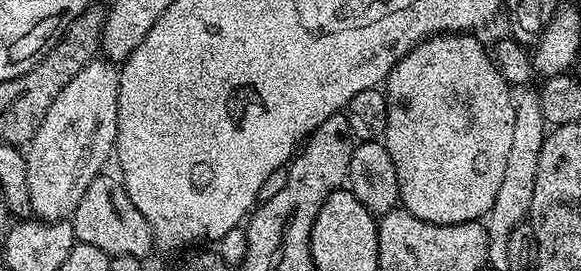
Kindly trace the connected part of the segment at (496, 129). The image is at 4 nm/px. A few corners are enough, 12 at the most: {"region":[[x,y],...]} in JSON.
{"region":[[471,32],[392,68],[400,205],[487,218],[516,101]]}

